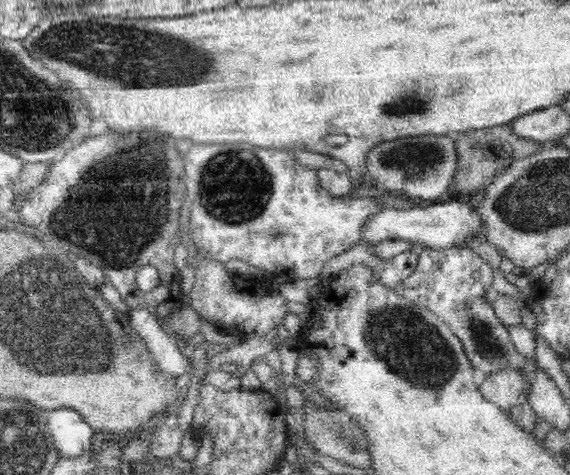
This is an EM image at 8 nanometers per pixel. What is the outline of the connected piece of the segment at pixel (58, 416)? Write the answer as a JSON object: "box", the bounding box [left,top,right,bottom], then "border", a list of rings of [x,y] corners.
{"box":[49,409,95,458],"border":[[[73,409],[51,410],[49,428],[64,458],[80,456],[91,448],[95,429],[85,422],[83,415]]]}

